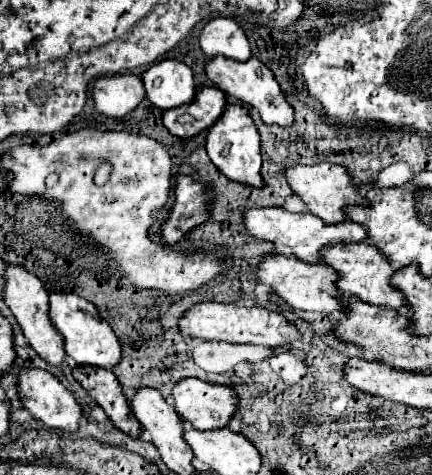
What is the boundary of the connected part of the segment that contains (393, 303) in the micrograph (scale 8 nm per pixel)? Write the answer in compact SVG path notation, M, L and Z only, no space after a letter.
M369 243L329 245L321 251L321 255L325 263L331 265L341 275L337 285L343 295L355 295L361 301L367 301L369 305L381 305L381 307L391 307L391 309L399 309L407 305L407 299L403 297L403 293L391 285L391 277L395 269L391 267L389 259L377 247Z

